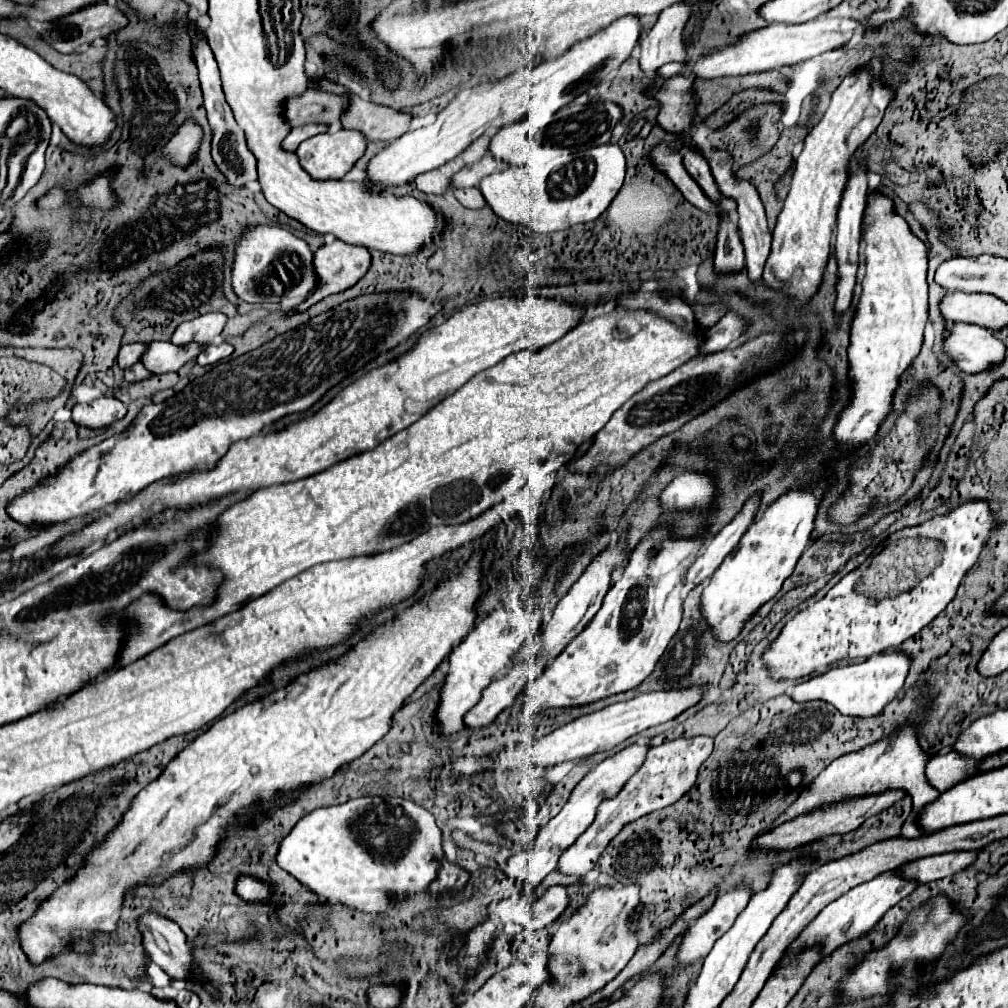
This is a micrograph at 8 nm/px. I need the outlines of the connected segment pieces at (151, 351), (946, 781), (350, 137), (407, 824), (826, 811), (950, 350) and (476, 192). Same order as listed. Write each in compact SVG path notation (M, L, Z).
M151 342L149 348L147 348L147 352L143 354L141 362L153 374L177 372L189 360L197 358L201 354L201 350L203 350L203 346L195 344L195 342L185 344L185 346L177 346L173 342Z
M951 750L945 756L935 756L929 760L927 778L931 778L931 784L935 784L935 788L939 788L939 792L945 792L945 790L953 788L955 784L959 784L971 776L977 776L981 772L979 766L983 764L983 760L993 758L993 756L995 754L983 756L983 758L971 758L961 752Z
M347 128L327 130L303 140L297 148L301 168L317 180L343 178L363 156L367 140Z
M363 796L305 814L281 840L277 864L305 888L363 912L383 912L389 898L425 890L443 860L441 830L425 808L405 798Z
M885 790L879 794L869 794L869 796L853 796L851 800L839 800L833 804L823 804L811 812L805 812L789 822L779 824L775 830L759 836L757 846L765 848L765 850L781 850L781 848L797 848L801 844L807 844L811 840L823 838L827 834L845 834L849 830L855 830L859 824L863 824L867 818L887 810L889 806L893 806L895 802L899 802L901 798L905 798L907 792L905 790Z
M947 320L945 334L943 354L947 354L963 372L981 372L993 364L999 364L1005 356L1003 342L977 324Z
M455 188L453 194L467 208L483 208L485 206L485 198L479 188Z

